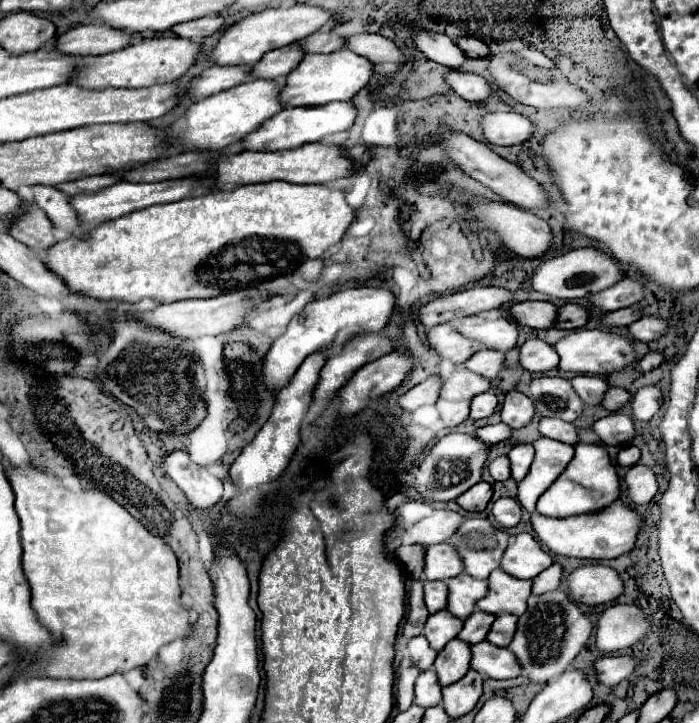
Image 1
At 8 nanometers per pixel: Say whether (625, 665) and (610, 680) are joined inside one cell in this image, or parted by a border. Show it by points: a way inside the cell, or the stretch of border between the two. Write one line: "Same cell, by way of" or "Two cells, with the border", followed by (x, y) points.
Same cell, by way of (617, 673)

